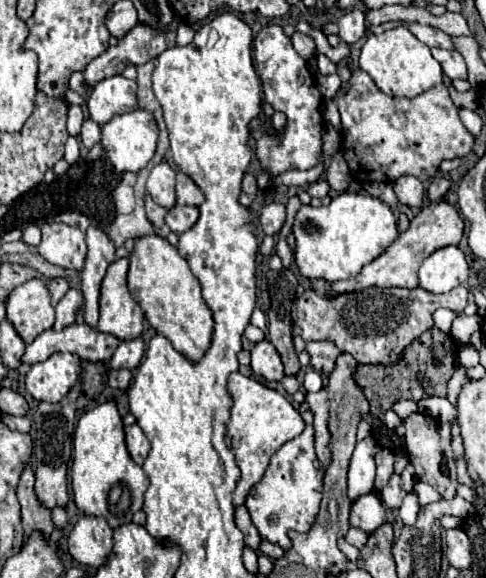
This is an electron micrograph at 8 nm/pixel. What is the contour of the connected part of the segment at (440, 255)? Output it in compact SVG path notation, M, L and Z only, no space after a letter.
M444 246L432 252L420 266L420 286L434 294L450 292L454 286L466 284L468 262L458 246Z

